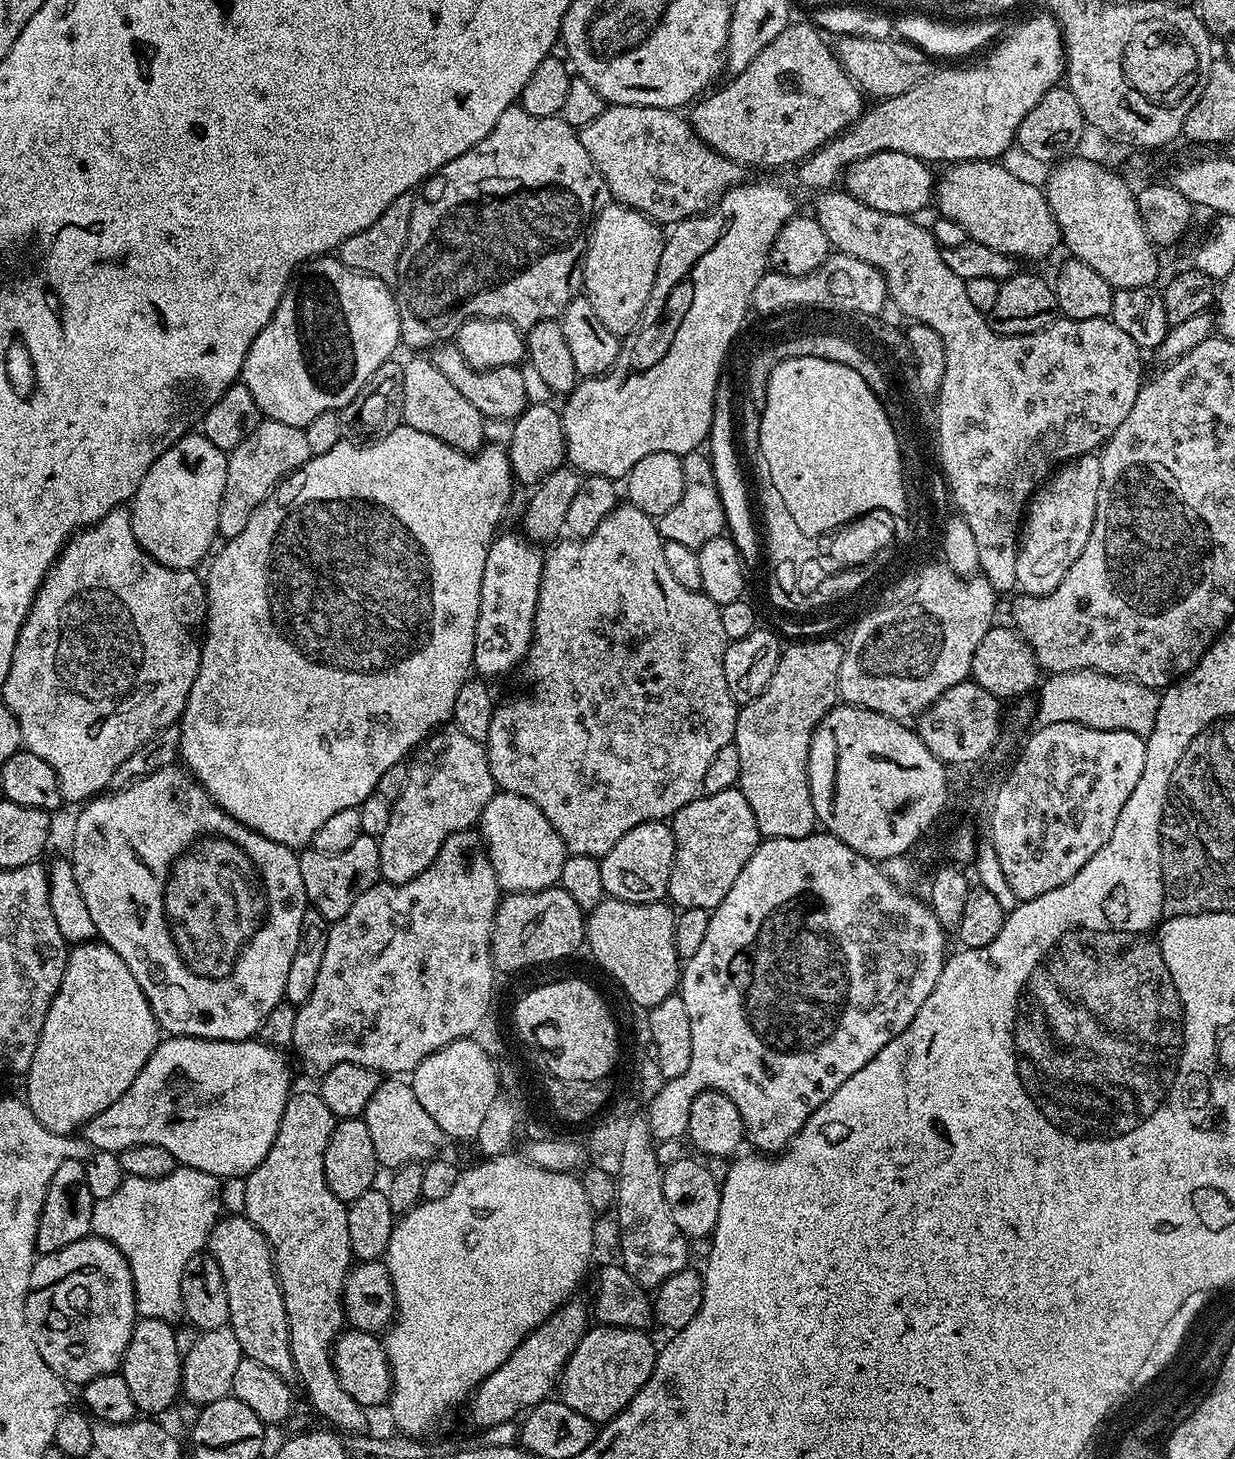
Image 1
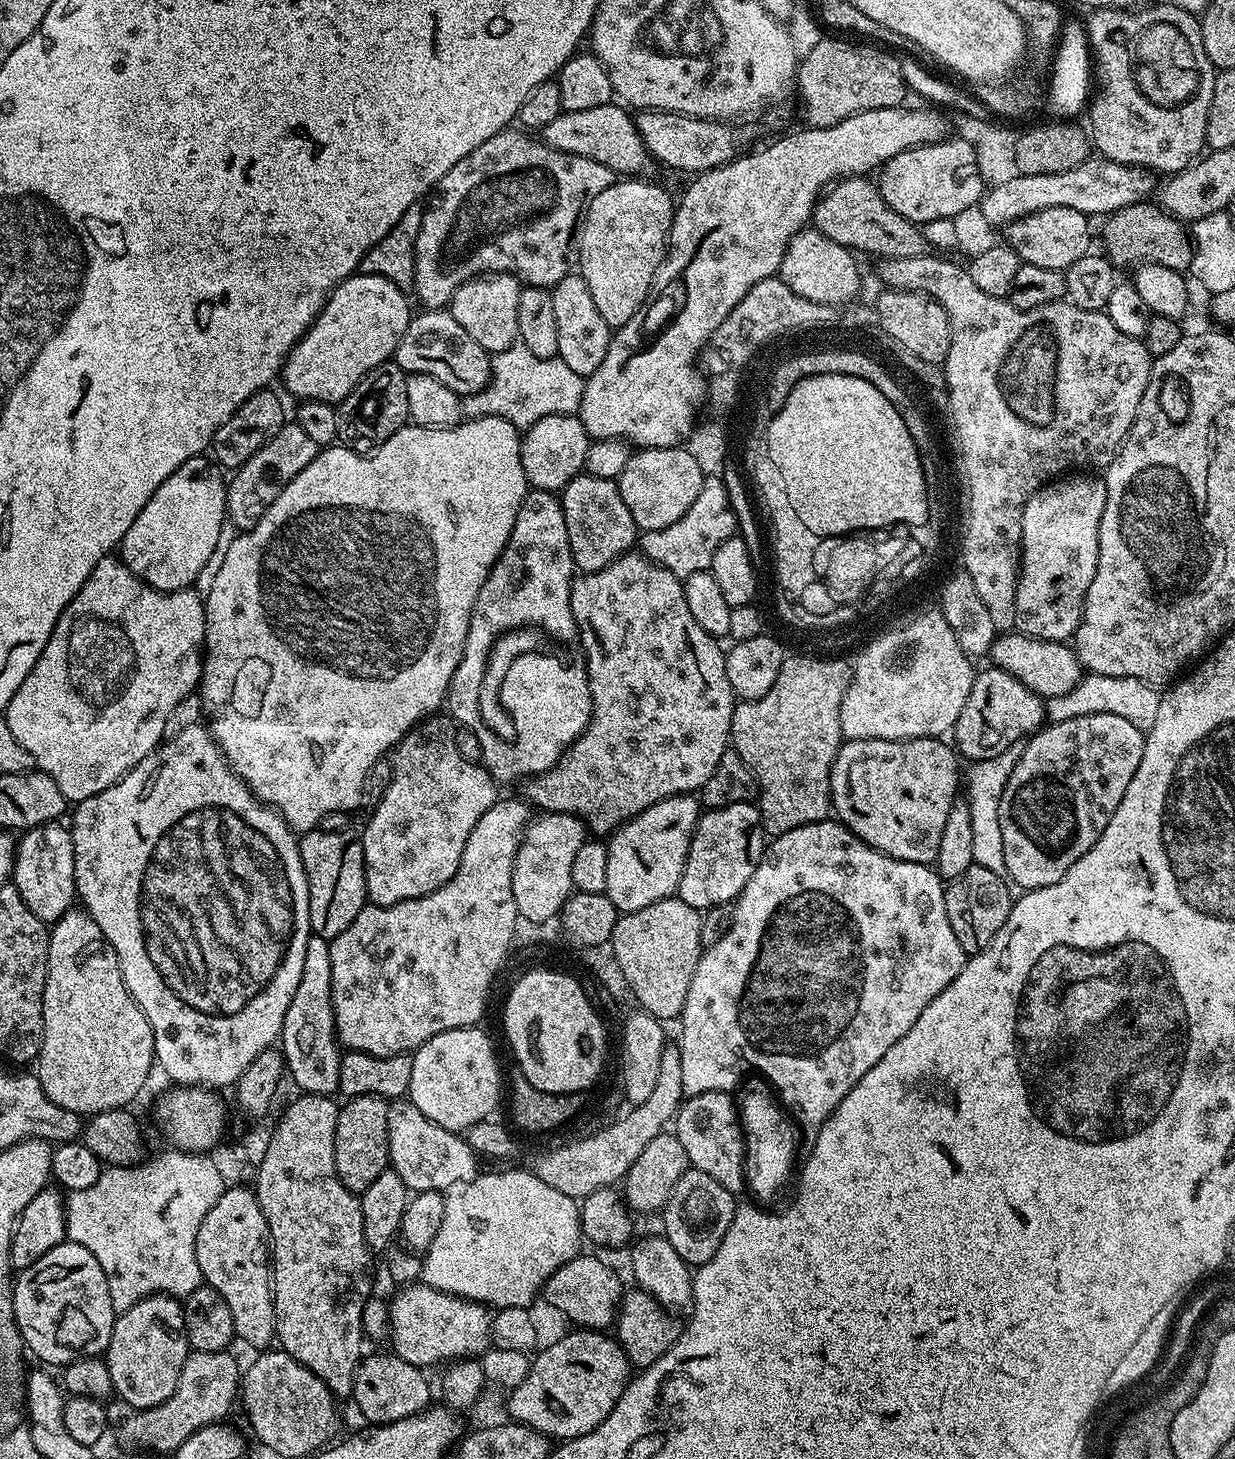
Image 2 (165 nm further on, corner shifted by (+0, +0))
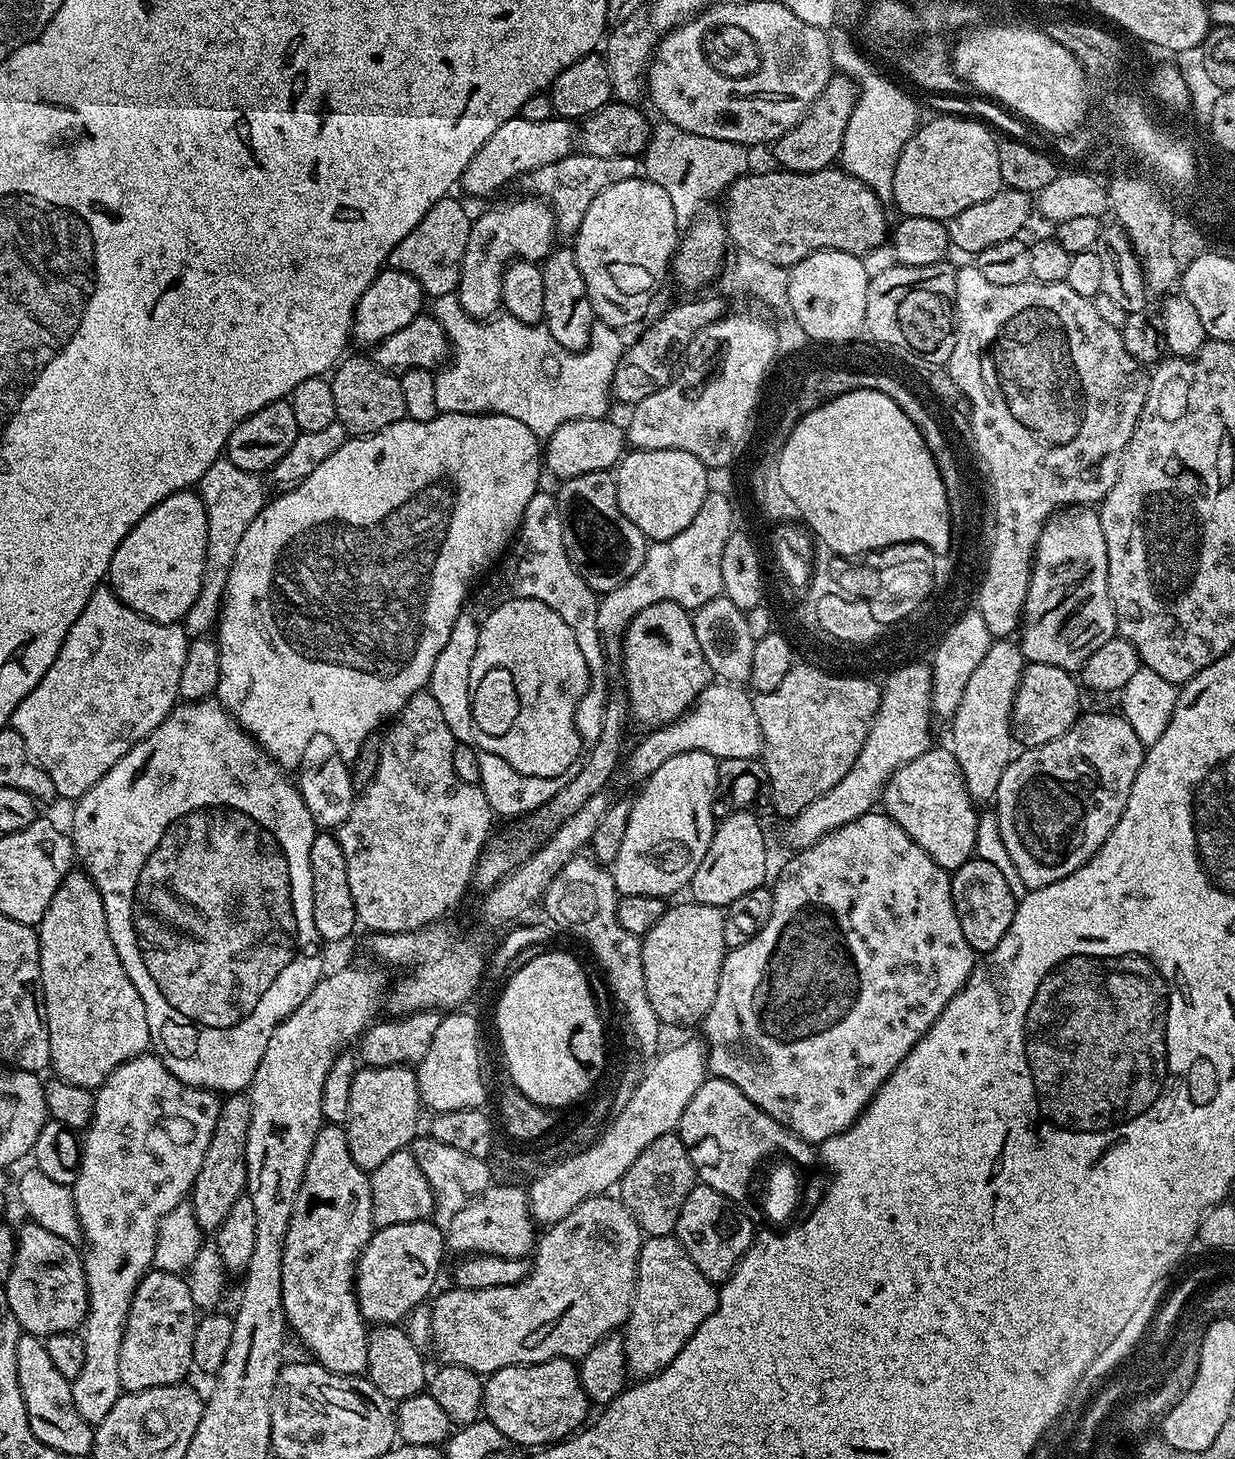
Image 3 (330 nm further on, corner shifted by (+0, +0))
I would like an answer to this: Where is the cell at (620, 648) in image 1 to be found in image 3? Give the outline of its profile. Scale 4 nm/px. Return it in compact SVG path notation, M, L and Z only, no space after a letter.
M654 602L654 606L646 606L642 614L632 619L622 637L623 664L622 691L628 697L631 719L649 724L647 727L652 730L677 720L714 680L706 654L698 646L689 609L674 602Z

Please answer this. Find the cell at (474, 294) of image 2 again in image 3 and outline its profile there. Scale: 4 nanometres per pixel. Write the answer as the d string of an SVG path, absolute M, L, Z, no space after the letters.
M523 194L517 200L508 200L505 204L496 204L488 208L479 217L473 219L470 226L470 242L466 242L466 254L460 263L460 281L455 294L462 302L462 310L475 320L493 319L502 308L502 278L504 272L513 260L531 260L542 262L554 247L557 239L556 215L552 213L552 206L547 200L535 194Z

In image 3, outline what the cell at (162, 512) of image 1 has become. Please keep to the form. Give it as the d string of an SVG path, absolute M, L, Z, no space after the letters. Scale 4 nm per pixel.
M195 491L175 492L173 496L151 508L142 518L142 522L138 522L134 530L130 530L126 538L122 538L118 550L114 550L114 558L110 558L107 583L117 598L130 606L130 610L159 624L180 624L199 596L206 548L207 514L203 502Z

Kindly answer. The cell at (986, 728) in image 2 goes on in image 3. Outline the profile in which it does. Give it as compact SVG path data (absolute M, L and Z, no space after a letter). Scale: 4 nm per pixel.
M1028 664L1025 667L1016 697L1012 703L1012 738L1024 748L1037 748L1046 742L1054 742L1082 714L1080 708L1081 685L1073 673L1058 666Z

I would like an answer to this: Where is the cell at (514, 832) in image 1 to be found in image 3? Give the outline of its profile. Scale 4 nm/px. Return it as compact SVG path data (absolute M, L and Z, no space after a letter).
M732 682L707 684L702 690L702 694L698 694L698 698L692 703L692 707L688 711L683 712L677 720L671 720L670 723L649 731L647 733L649 736L644 737L633 748L632 753L630 753L631 750L627 753L622 764L622 776L624 772L626 779L643 782L648 779L650 774L654 774L654 770L658 770L658 766L662 766L662 762L666 762L666 758L674 758L678 754L693 752L694 750L702 750L706 754L716 757L717 761L729 760L730 758L757 759L761 755L764 746L760 727L758 726L758 714L754 714L752 696L747 691L744 693L740 688L743 687Z

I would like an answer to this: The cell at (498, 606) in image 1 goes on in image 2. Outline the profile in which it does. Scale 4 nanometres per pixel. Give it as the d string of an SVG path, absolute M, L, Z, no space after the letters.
M530 490L524 495L522 506L518 510L518 518L514 522L514 530L510 530L510 538L502 550L502 554L496 560L496 565L490 570L478 598L474 602L474 610L470 614L470 630L466 634L466 646L462 654L462 662L458 662L458 670L454 670L452 686L448 690L447 703L452 703L450 716L459 727L474 730L478 734L478 742L482 742L483 763L493 776L500 778L512 776L517 772L520 778L529 774L539 774L550 770L561 758L565 749L585 730L592 717L592 695L590 694L590 682L588 670L584 667L584 653L580 647L580 635L574 622L574 614L570 606L570 594L574 579L574 565L570 554L570 538L566 534L566 518L560 505L560 497L557 493L546 490Z

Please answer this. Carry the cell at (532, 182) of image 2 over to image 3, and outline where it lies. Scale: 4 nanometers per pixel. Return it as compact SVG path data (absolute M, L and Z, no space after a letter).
M573 154L554 162L550 166L542 166L538 170L527 173L522 183L529 193L548 201L552 213L556 215L556 230L561 237L575 237L578 226L582 226L582 218L586 218L586 210L590 210L590 202L602 194L606 186L614 182L626 182L637 179L642 164L637 157L619 156L618 158L598 158Z

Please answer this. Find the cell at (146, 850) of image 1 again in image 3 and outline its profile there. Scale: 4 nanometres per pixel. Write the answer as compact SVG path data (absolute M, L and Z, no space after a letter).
M215 699L193 700L191 702L177 703L167 718L145 740L138 741L126 755L118 758L118 762L114 762L114 766L110 766L110 770L106 770L106 774L102 774L102 778L98 778L95 786L90 790L86 790L86 794L75 801L73 807L76 809L72 812L70 835L74 856L78 861L79 867L94 882L94 886L102 898L102 906L106 910L106 926L110 930L110 938L114 942L114 950L118 950L118 958L122 958L122 966L126 970L130 982L134 982L134 990L138 990L138 994L146 1006L146 1022L150 1026L151 1047L154 1049L155 1055L159 1056L160 1061L166 1066L166 1070L170 1070L170 1074L174 1074L174 1078L178 1078L195 1088L205 1088L207 1092L240 1094L251 1085L254 1078L254 1070L258 1070L258 1062L262 1062L262 1054L266 1054L266 1042L270 1042L270 1034L274 1034L276 1027L294 1010L298 1010L298 1006L302 1006L302 1002L306 1002L310 990L314 990L314 986L326 972L326 967L324 968L324 952L320 949L322 941L318 930L314 926L312 879L310 878L310 846L318 834L318 829L314 818L311 817L310 810L307 809L306 802L300 794L299 787L293 781L291 784L288 781L288 776L289 773L281 768Z

